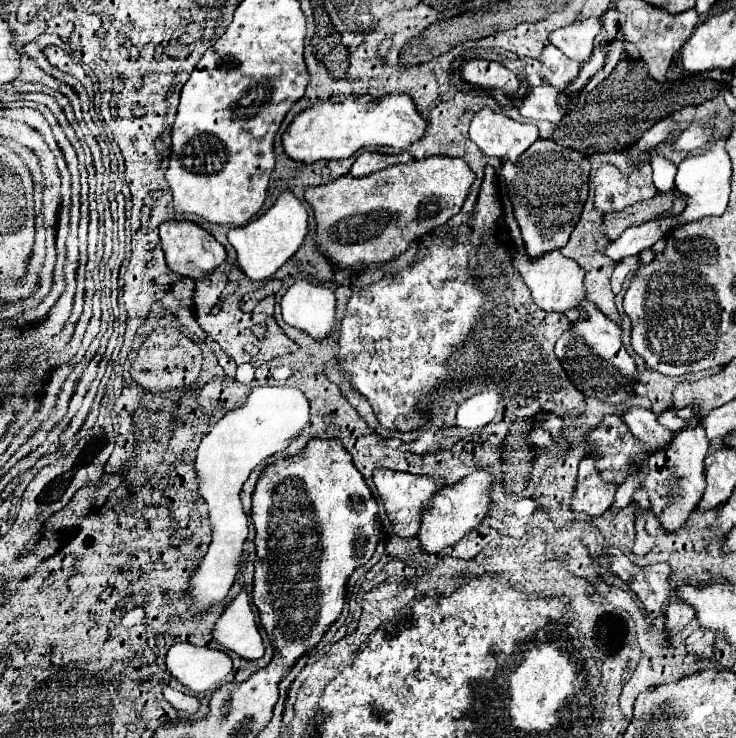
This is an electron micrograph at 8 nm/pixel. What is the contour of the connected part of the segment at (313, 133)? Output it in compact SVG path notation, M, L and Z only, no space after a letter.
M389 94L383 98L359 96L339 104L317 102L303 110L283 134L283 148L289 158L307 164L315 160L343 160L351 158L361 148L373 146L395 146L405 150L409 144L417 142L425 130L427 122L407 94Z

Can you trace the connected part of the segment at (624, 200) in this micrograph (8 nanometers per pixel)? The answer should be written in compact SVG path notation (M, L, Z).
M643 162L643 166L635 166L629 176L625 176L613 164L601 164L593 176L595 200L593 208L607 216L609 212L623 210L641 200L649 200L657 194L655 184L651 180L651 166Z

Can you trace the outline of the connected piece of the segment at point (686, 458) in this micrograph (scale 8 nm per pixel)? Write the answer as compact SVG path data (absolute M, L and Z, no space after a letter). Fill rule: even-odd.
M693 406L681 408L677 416L685 420L685 426L675 432L671 446L663 446L659 454L651 454L647 458L647 478L643 478L643 490L647 492L651 510L667 532L679 530L687 522L691 510L697 508L705 490L705 458L709 452L709 440L705 436L703 422L695 416Z

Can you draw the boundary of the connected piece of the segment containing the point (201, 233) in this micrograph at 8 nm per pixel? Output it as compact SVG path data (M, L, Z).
M187 220L163 222L159 226L159 236L161 236L161 244L163 244L163 250L165 250L169 270L173 270L181 276L193 278L193 280L201 280L201 278L209 276L227 258L225 248L207 230L203 230L195 222L187 222Z

